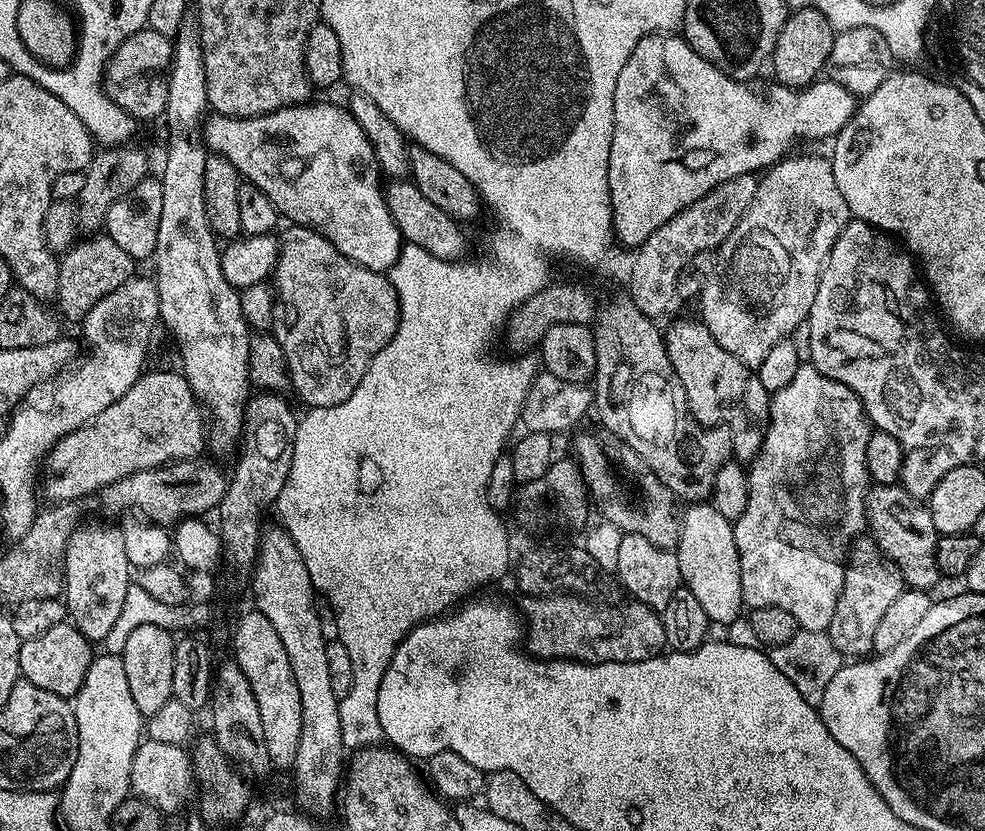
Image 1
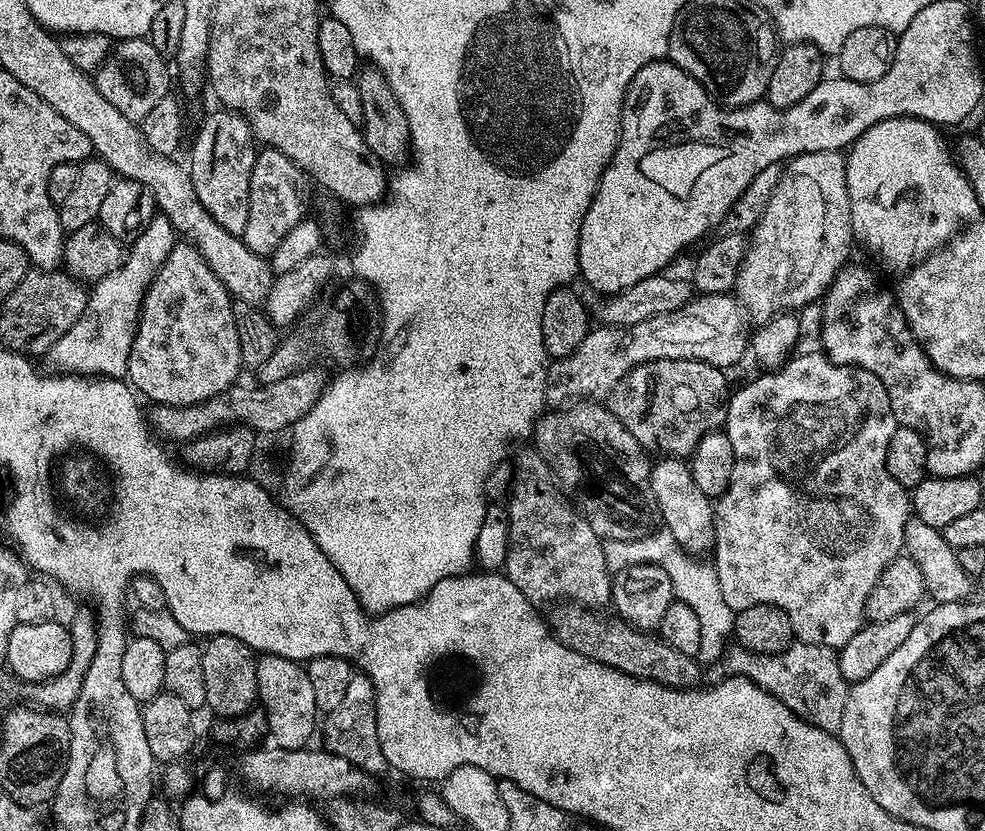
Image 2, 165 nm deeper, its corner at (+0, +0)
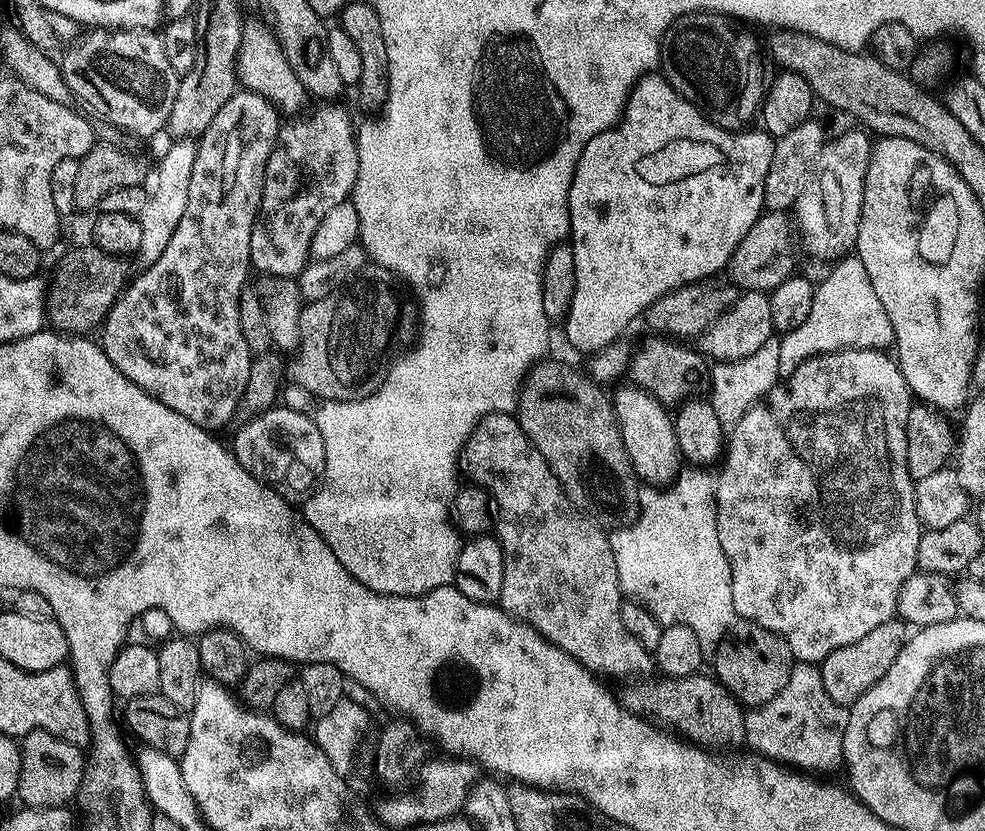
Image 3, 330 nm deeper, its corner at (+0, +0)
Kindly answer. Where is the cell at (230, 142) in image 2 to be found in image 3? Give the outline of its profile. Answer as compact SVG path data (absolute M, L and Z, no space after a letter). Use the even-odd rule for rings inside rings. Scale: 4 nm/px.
M247 90L236 91L230 102L214 114L214 122L210 122L196 146L194 170L190 170L190 195L186 197L186 210L174 230L174 238L162 250L162 258L143 269L141 276L133 284L131 281L114 301L98 336L106 358L134 386L158 398L162 406L178 410L182 418L190 418L190 422L209 430L233 419L242 390L246 390L246 378L250 378L254 357L250 346L246 346L246 338L242 338L238 306L252 268L250 234L262 202L266 162L276 145L281 123L281 113L273 104L257 92Z

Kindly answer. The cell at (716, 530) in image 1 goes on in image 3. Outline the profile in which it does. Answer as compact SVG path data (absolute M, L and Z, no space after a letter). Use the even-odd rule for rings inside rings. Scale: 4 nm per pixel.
M627 387L618 389L616 396L614 392L611 401L612 407L616 409L616 420L620 423L620 433L624 439L628 460L632 463L635 479L644 480L640 482L648 486L671 485L682 471L682 457L672 425L673 417L665 405L644 389Z

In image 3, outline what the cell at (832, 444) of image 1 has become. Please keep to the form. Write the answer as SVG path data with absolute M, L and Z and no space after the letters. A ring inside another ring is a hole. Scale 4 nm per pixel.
M842 349L835 352L827 352L819 354L807 359L803 364L798 366L794 373L781 379L772 389L768 391L767 396L757 401L751 408L746 410L746 414L742 414L740 420L735 421L733 430L726 440L726 455L723 457L722 465L724 469L720 472L720 480L715 481L714 495L716 497L716 525L718 526L718 542L722 542L722 554L726 554L726 562L730 568L730 598L734 598L734 610L737 617L742 620L753 620L758 622L758 626L762 626L771 632L777 632L782 639L790 646L793 657L797 661L819 665L834 650L838 650L838 646L850 646L850 642L858 642L858 638L862 638L865 634L870 634L870 630L875 630L877 626L882 626L882 622L893 619L897 615L896 598L901 585L904 584L906 578L912 576L917 571L918 565L918 542L920 541L920 533L922 525L918 518L918 510L916 509L916 486L913 481L908 463L906 462L906 418L910 414L914 403L914 397L905 376L901 374L901 370L893 357L888 357L885 351L860 349Z

